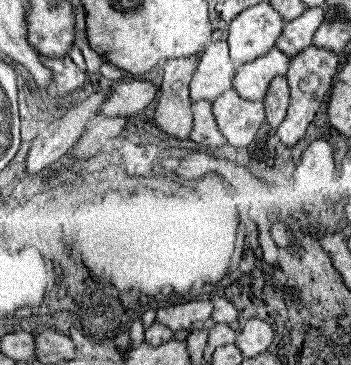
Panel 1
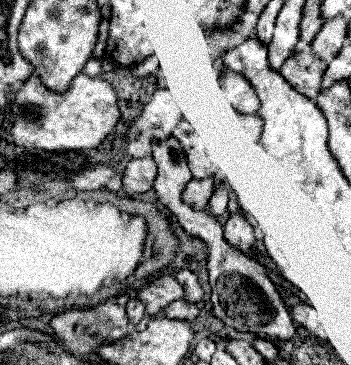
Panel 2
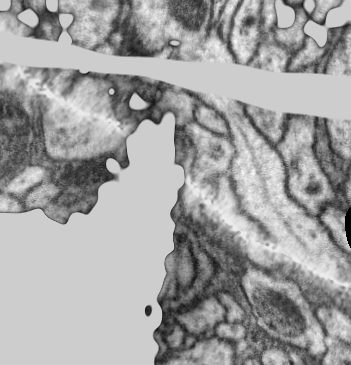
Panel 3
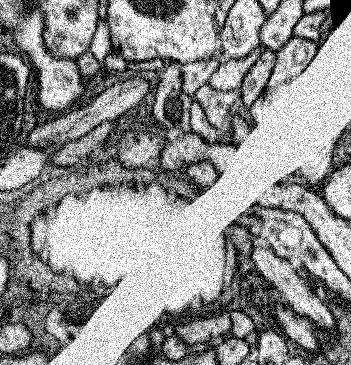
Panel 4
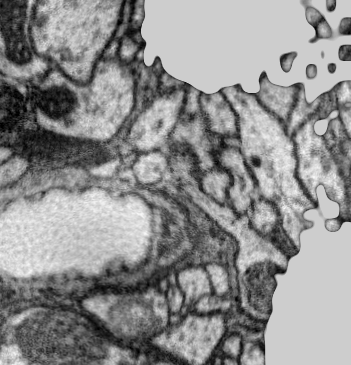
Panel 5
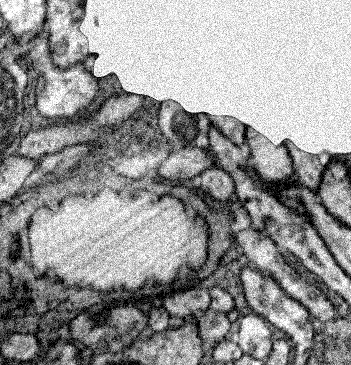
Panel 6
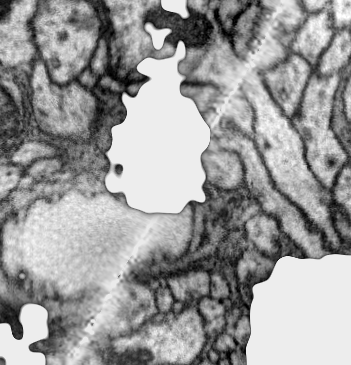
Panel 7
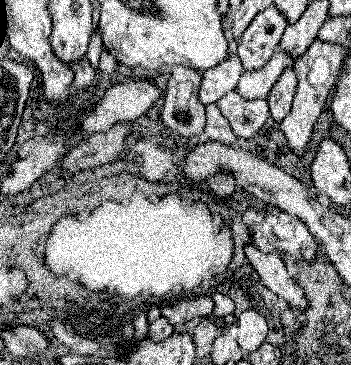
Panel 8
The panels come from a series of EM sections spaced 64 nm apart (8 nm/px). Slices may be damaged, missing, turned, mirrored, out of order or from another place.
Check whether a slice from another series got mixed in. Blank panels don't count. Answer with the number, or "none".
none

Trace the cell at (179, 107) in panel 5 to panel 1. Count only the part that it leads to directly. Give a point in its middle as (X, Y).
(216, 71)

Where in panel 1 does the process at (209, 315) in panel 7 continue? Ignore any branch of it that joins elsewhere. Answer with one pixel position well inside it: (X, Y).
(197, 339)

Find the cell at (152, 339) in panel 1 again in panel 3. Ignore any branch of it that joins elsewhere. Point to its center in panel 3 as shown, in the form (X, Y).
(175, 336)

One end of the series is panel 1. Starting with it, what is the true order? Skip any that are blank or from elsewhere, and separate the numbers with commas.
1, 8, 4, 6, 7, 3, 2, 5

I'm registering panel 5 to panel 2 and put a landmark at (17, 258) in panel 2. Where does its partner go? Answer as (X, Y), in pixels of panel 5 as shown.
(25, 245)

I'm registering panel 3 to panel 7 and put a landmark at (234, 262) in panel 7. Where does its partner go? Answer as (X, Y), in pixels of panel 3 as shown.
(243, 290)

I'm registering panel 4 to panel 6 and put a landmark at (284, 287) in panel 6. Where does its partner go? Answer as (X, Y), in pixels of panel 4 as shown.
(296, 298)

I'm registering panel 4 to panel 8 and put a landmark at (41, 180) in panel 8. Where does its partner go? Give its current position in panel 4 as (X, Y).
(45, 170)

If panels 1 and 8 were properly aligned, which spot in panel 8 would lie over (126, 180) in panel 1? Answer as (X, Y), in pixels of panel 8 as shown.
(149, 186)

